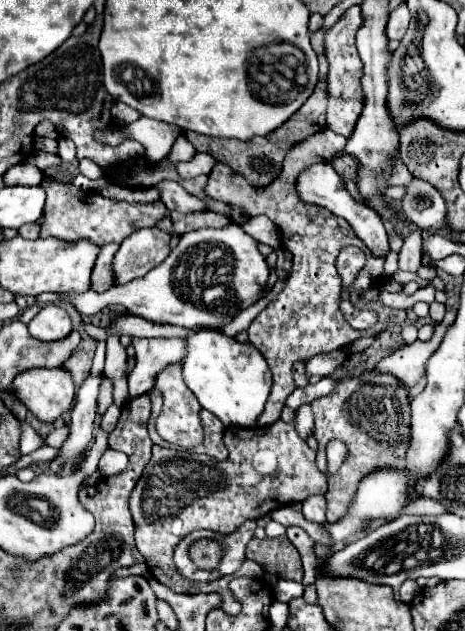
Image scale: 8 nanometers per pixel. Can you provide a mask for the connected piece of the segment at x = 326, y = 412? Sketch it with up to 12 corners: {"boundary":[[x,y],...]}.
{"boundary":[[391,375],[345,377],[313,401],[317,465],[339,439],[329,475],[337,521],[375,465],[403,465],[405,387]]}

